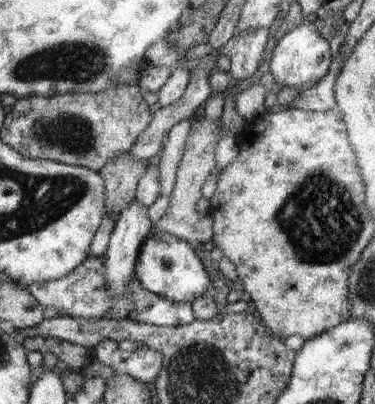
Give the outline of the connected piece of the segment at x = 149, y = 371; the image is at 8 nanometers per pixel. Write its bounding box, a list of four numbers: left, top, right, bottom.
[124,346,162,383]

